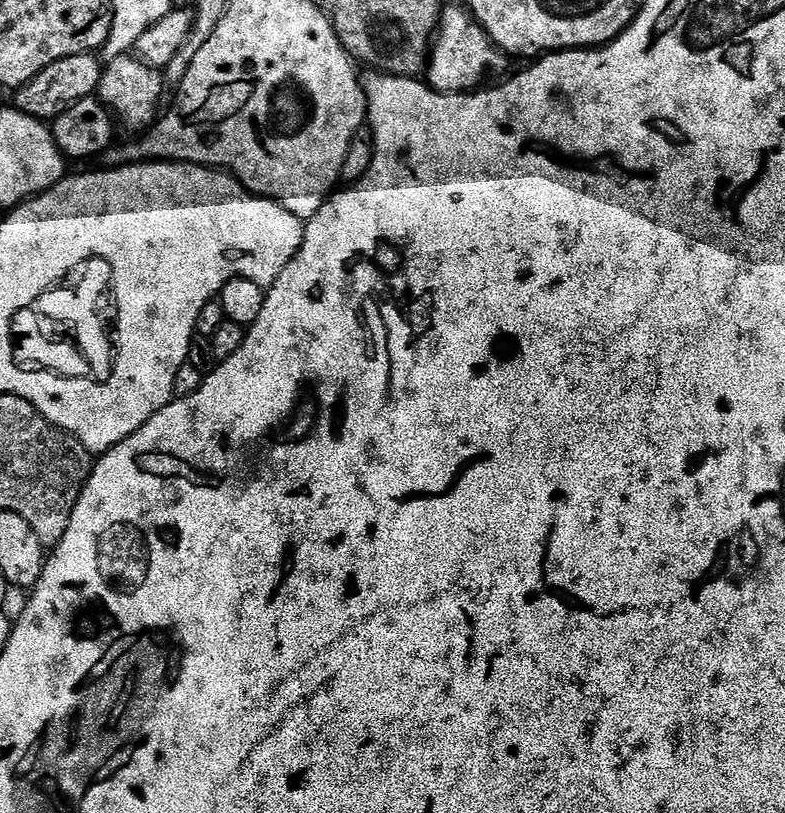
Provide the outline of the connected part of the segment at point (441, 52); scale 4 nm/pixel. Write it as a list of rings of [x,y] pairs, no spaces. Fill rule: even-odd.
[[[445,7],[440,14],[440,26],[428,58],[426,83],[436,92],[471,92],[485,83],[488,72],[500,64],[502,53],[484,33],[484,27],[472,19],[463,7]]]

